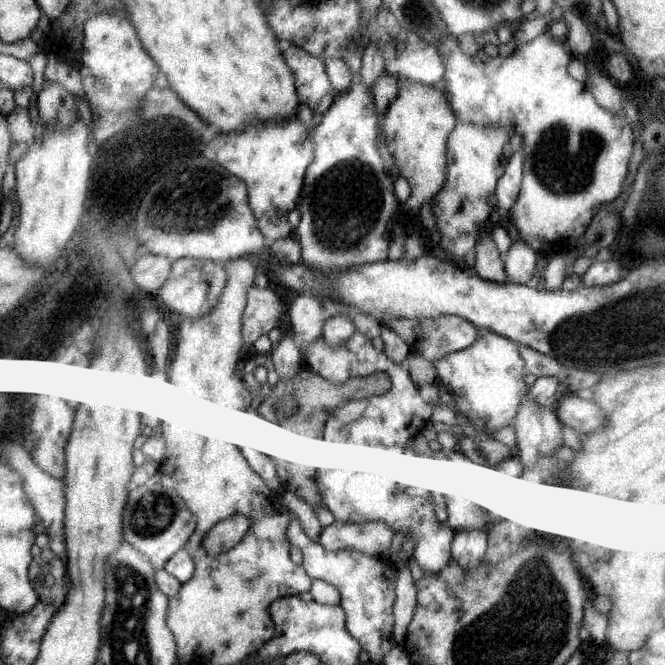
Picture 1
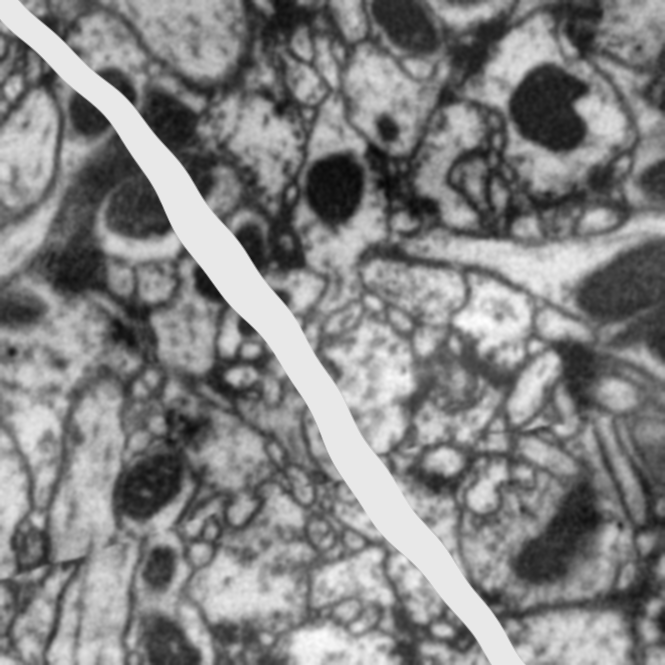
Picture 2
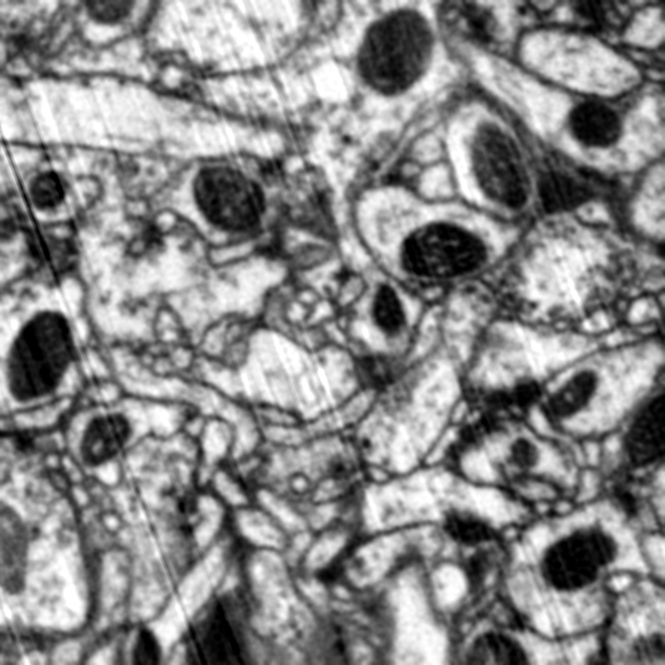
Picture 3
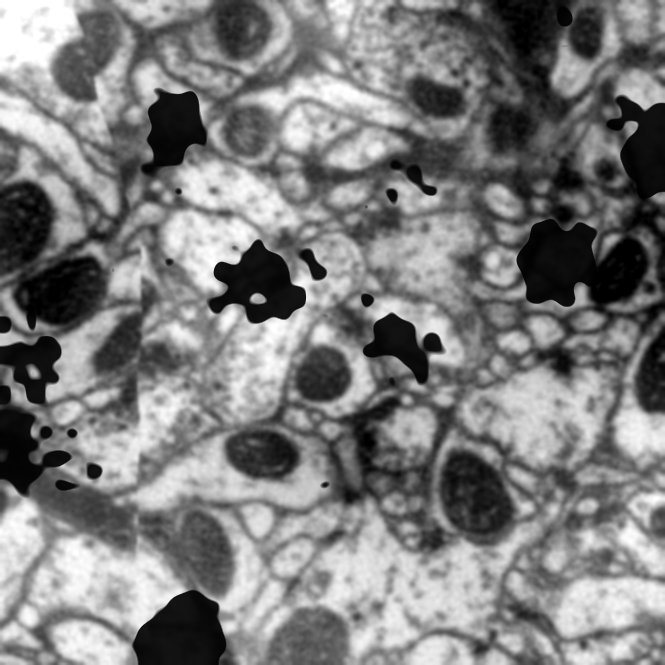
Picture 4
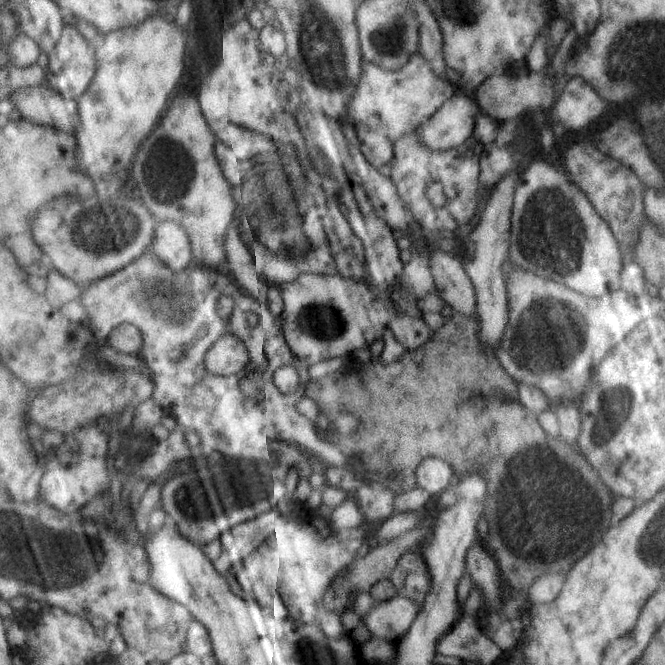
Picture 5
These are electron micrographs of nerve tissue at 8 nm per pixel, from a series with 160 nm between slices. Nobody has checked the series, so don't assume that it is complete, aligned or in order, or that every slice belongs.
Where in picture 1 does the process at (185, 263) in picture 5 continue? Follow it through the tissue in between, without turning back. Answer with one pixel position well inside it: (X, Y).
(196, 285)

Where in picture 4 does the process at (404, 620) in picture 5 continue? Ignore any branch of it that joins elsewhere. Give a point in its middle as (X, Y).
(621, 333)

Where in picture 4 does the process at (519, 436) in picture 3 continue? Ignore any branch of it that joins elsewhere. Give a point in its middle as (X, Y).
(212, 248)

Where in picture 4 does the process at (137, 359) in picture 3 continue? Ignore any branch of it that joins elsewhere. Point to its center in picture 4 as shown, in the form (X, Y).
(546, 330)

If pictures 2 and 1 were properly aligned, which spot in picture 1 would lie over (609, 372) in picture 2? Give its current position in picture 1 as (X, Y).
(607, 410)

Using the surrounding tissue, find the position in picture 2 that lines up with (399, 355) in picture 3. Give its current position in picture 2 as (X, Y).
(345, 284)

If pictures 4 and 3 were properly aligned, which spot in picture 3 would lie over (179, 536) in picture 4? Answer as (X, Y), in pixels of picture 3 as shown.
(531, 165)

